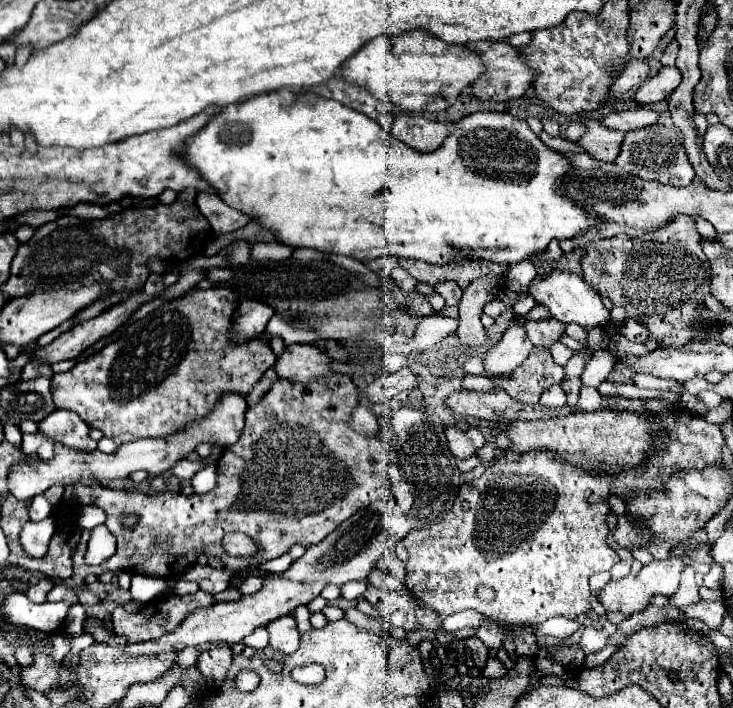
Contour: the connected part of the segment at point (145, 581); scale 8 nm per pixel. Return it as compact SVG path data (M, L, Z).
M135 574L131 578L129 594L131 594L131 600L145 604L151 598L163 594L167 588L169 588L169 580L165 580L165 578L147 578L147 576Z

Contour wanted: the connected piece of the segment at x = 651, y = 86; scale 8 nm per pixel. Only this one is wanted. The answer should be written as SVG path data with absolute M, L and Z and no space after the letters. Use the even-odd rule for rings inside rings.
M663 66L655 76L651 76L645 84L639 86L639 90L635 92L633 100L639 106L647 106L647 104L655 104L665 100L677 86L681 84L681 72L677 68L669 68Z

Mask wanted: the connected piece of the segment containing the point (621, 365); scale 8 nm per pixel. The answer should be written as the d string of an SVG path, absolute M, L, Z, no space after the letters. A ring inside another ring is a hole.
M619 358L611 370L611 374L607 376L607 382L611 384L633 384L633 376L637 372L631 370L631 366L627 366L627 362L623 362L623 358Z

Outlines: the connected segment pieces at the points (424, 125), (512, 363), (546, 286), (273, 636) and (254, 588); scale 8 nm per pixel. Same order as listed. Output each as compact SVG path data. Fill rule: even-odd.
M397 114L391 134L419 152L433 152L449 136L449 130L445 122L433 122L423 116Z
M513 320L509 330L503 334L501 342L487 352L485 370L489 374L511 372L527 358L531 350L533 350L533 344L527 338L525 324L521 320Z
M553 268L543 278L537 278L531 282L529 294L535 298L537 304L549 308L551 316L557 318L559 322L575 322L575 324L581 324L585 328L603 326L609 322L609 310L601 304L599 292L589 288L589 284L585 282L585 278L581 274L573 274L567 270Z
M283 616L279 620L269 622L267 626L269 632L269 646L281 654L293 654L299 648L299 632L295 626L293 616Z
M247 576L247 578L243 580L243 584L239 586L241 594L247 594L247 596L257 594L261 588L263 588L263 578L261 578L261 576Z

